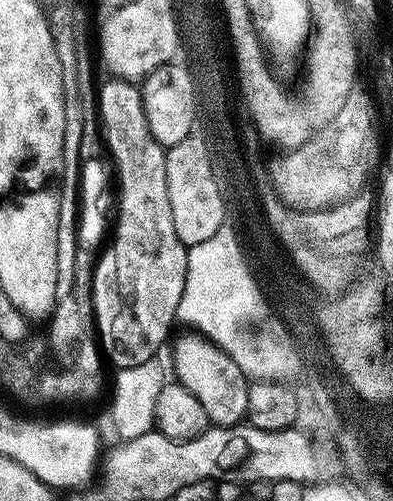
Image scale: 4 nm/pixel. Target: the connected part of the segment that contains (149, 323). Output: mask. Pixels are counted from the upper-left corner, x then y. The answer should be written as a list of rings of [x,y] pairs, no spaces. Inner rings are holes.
[[[117,78],[107,79],[107,84],[98,92],[98,116],[102,119],[102,136],[106,139],[106,144],[110,147],[110,152],[114,155],[114,164],[118,167],[118,225],[113,225],[114,241],[110,244],[110,249],[98,256],[93,265],[92,279],[92,305],[94,322],[97,327],[97,339],[100,341],[101,351],[105,359],[115,364],[115,369],[140,366],[141,363],[148,362],[149,359],[159,355],[162,343],[170,334],[170,326],[176,322],[181,306],[181,296],[184,294],[185,274],[188,271],[187,245],[180,242],[176,234],[176,226],[172,226],[172,206],[168,202],[168,186],[166,185],[166,154],[161,144],[156,143],[152,134],[148,130],[146,115],[142,110],[142,95],[139,89],[129,80]]]

